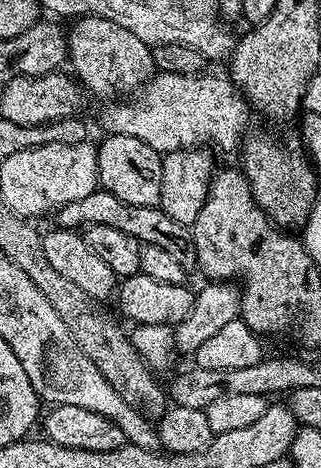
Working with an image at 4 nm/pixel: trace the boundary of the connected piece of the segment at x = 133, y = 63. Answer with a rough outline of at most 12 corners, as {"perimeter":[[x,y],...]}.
{"perimeter":[[99,16],[66,32],[77,83],[102,102],[155,75],[151,45]]}

